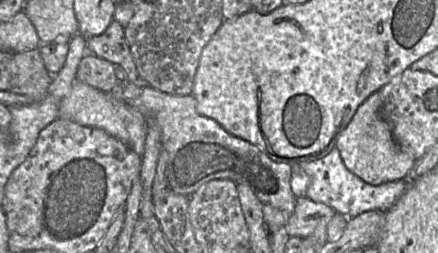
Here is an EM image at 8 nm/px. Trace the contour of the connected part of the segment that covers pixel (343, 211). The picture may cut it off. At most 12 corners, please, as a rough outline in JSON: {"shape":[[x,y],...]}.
{"shape":[[334,147],[296,162],[306,197],[347,218],[389,210],[413,181],[374,186],[350,172]]}

